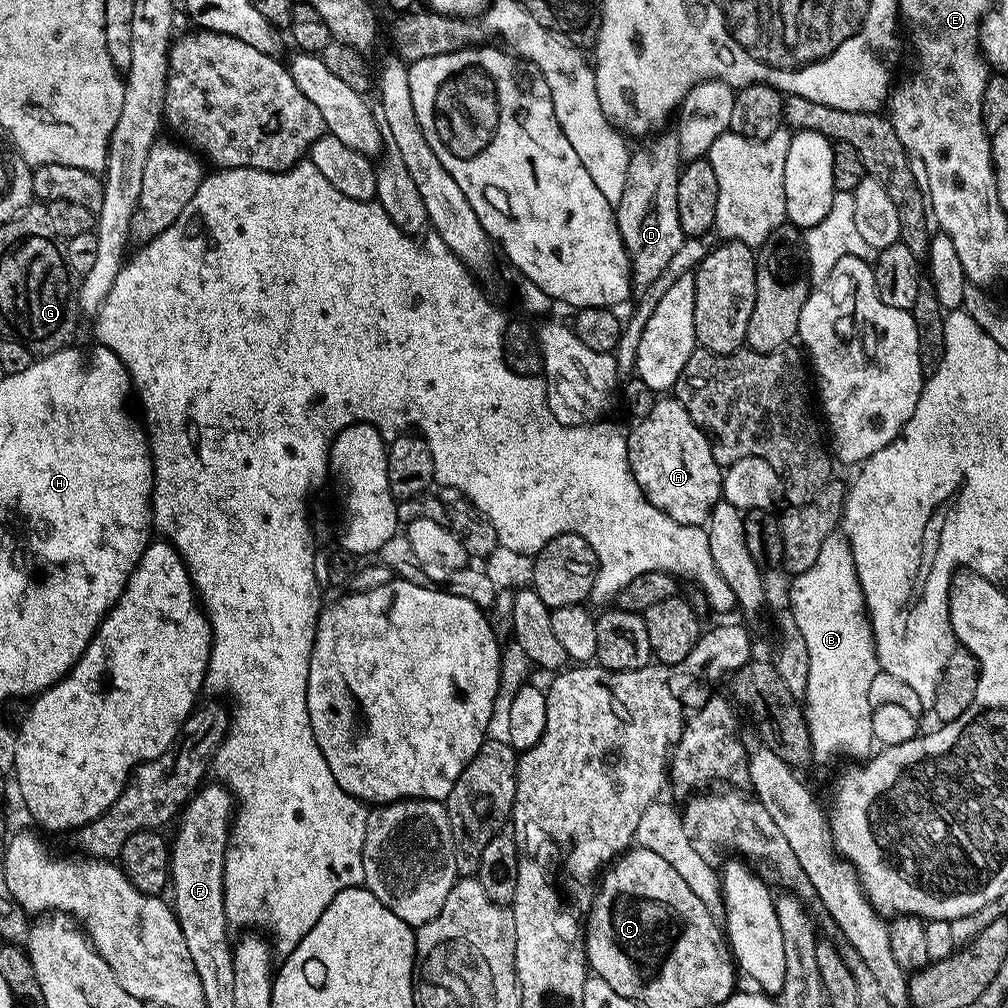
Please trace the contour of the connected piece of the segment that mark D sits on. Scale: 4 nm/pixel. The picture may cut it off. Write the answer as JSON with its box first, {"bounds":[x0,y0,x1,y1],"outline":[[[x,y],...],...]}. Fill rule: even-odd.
{"bounds":[614,130,686,290],"outline":[[[664,130],[645,139],[640,149],[628,156],[624,186],[614,204],[616,225],[632,263],[632,283],[643,290],[669,271],[672,259],[686,243],[678,222],[678,178],[682,161],[675,131]],[[661,135],[661,136],[660,136]],[[636,152],[636,153],[635,153]]]}

